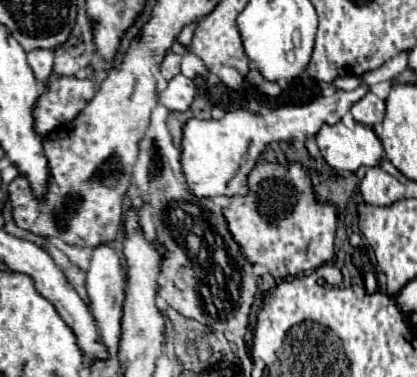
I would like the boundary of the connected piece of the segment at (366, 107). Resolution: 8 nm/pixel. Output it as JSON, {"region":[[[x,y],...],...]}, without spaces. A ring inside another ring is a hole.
{"region":[[[368,93],[364,99],[360,99],[358,103],[352,105],[354,119],[362,125],[368,125],[368,127],[380,125],[384,119],[384,111],[386,111],[384,101],[378,99],[374,93]]]}

